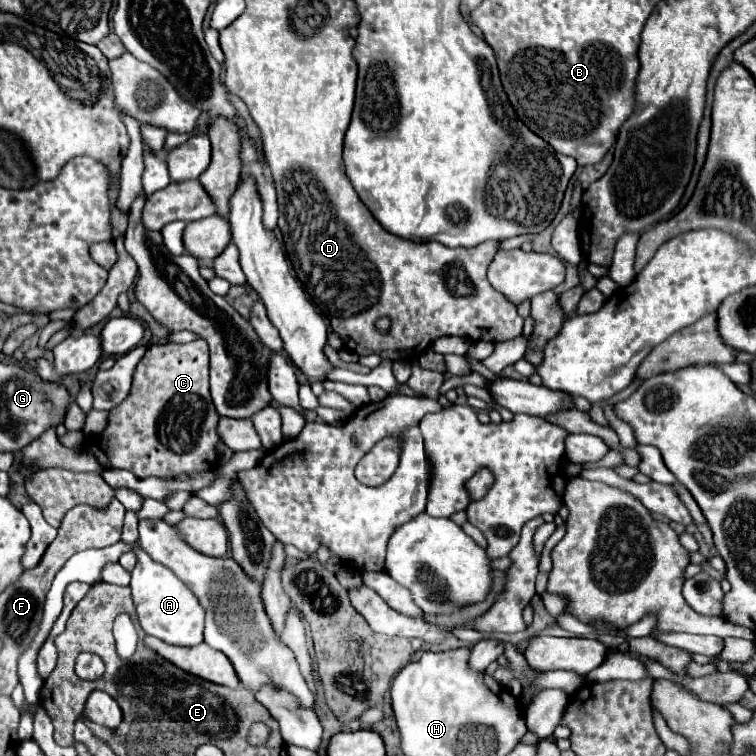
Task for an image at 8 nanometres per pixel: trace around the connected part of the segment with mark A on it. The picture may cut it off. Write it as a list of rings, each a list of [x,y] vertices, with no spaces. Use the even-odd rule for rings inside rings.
[[[134,548],[138,562],[132,570],[132,598],[136,606],[136,614],[140,620],[140,626],[144,628],[146,634],[156,636],[168,644],[176,646],[196,646],[200,644],[202,632],[204,632],[204,608],[196,600],[196,596],[186,588],[172,570],[168,570],[162,564],[156,564],[146,552],[140,548]]]

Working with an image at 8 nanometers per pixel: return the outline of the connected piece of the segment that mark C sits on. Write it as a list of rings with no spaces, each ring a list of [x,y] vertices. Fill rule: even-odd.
[[[200,338],[200,340],[194,340],[190,344],[166,344],[166,346],[150,346],[144,354],[144,358],[140,360],[140,364],[136,366],[136,372],[134,372],[134,382],[132,382],[132,388],[130,388],[130,394],[126,396],[124,402],[120,402],[120,406],[114,406],[110,410],[110,422],[108,422],[108,428],[96,436],[96,438],[90,438],[86,442],[86,448],[98,458],[100,466],[102,468],[126,468],[130,472],[134,472],[134,476],[138,478],[150,478],[150,476],[158,476],[158,478],[174,478],[178,474],[188,474],[188,472],[200,472],[200,470],[212,470],[218,466],[218,434],[216,434],[216,422],[220,420],[216,408],[212,406],[212,398],[210,398],[210,392],[208,392],[208,344]]]

